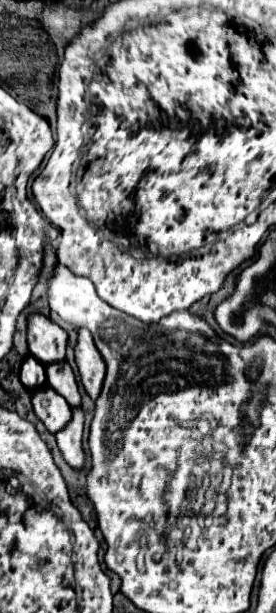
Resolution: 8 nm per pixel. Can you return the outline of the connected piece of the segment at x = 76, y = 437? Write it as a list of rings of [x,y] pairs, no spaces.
[[[82,409],[72,411],[72,421],[56,433],[58,447],[66,459],[66,463],[74,469],[82,469],[86,463],[86,453],[82,449],[82,425],[84,425],[84,413]]]

